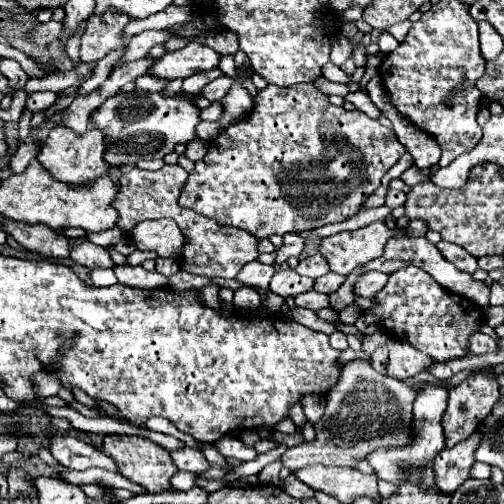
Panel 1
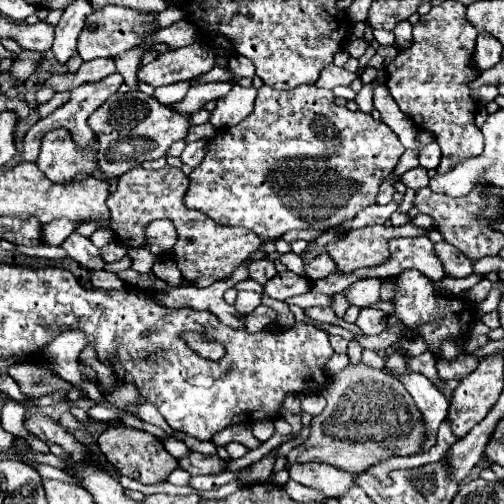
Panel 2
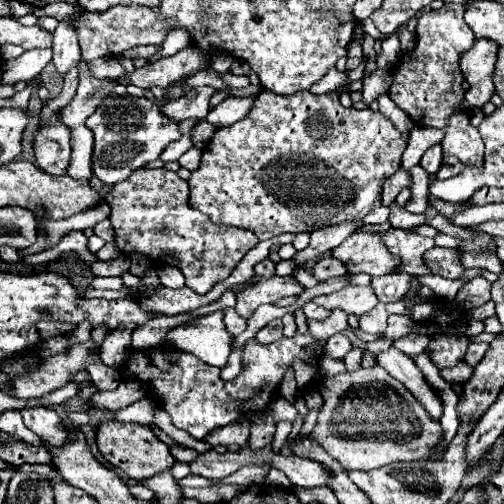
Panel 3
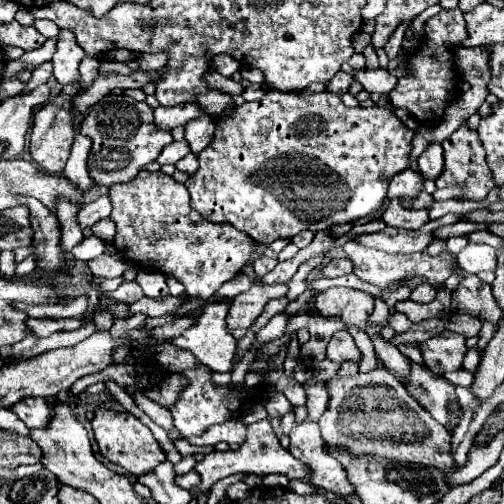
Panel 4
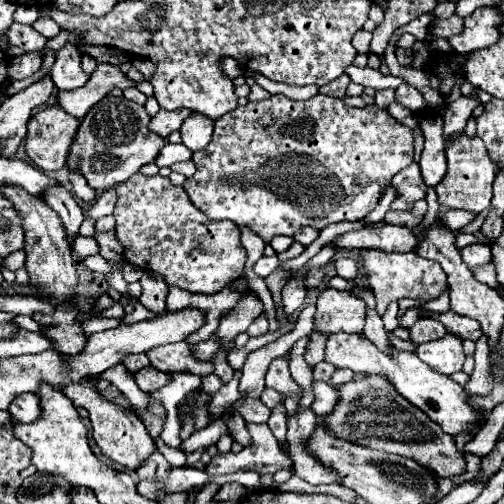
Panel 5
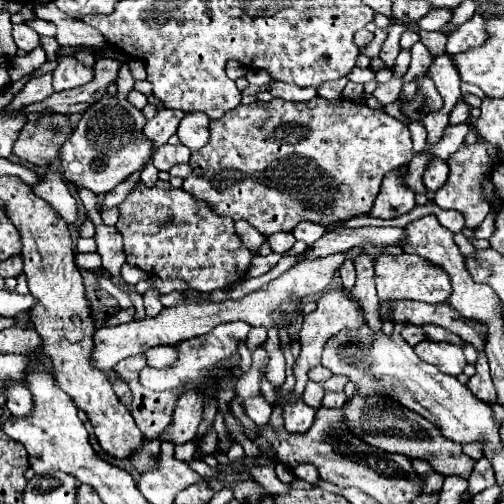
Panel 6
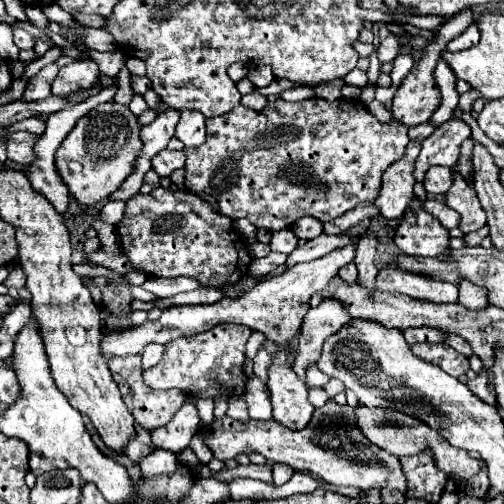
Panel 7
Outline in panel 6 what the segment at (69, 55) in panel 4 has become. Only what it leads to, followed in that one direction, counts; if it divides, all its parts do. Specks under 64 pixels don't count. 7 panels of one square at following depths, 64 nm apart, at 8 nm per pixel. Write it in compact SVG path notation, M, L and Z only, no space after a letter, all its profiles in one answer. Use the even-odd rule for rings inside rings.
M60 54L58 66L52 72L54 76L54 90L70 90L84 86L94 78L92 68L84 68L72 54Z

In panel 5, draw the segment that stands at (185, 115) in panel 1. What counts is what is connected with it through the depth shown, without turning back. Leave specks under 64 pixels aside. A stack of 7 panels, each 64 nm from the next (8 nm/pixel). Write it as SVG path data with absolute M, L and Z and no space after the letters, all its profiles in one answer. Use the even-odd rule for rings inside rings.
M106 96L80 120L76 140L70 148L68 166L80 168L92 188L112 188L132 178L144 164L156 160L162 146L168 142L148 128L150 116L144 106L116 96Z

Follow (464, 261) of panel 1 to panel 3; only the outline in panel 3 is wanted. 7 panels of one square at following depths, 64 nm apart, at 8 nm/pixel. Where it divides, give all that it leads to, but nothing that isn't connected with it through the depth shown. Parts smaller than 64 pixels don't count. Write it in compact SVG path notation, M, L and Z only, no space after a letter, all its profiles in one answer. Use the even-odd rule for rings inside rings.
M434 246L426 252L426 262L434 274L440 274L444 278L462 278L466 270L462 264L462 254L456 248Z

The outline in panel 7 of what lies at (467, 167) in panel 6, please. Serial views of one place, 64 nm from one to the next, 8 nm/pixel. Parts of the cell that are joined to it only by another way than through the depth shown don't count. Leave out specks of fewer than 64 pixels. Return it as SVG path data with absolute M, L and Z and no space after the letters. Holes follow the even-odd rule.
M452 170L452 176L454 182L452 188L444 194L444 204L462 216L460 228L466 234L480 230L486 224L486 212L484 208L480 208L480 200L476 196L474 184L468 184L464 176L456 176L456 170Z

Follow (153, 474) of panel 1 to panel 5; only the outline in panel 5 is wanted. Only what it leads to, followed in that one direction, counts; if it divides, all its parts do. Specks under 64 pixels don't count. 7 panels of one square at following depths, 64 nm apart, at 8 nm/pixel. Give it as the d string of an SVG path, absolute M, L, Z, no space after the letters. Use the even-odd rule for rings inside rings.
M80 380L74 382L70 386L66 386L62 392L74 402L74 406L82 406L90 412L90 422L92 422L92 436L98 444L98 448L102 450L102 454L130 470L136 470L146 458L150 458L156 452L156 442L154 438L148 434L144 422L128 408L124 406L116 406L112 402L106 402L100 398L100 394L94 388L96 382L88 382L88 380Z

